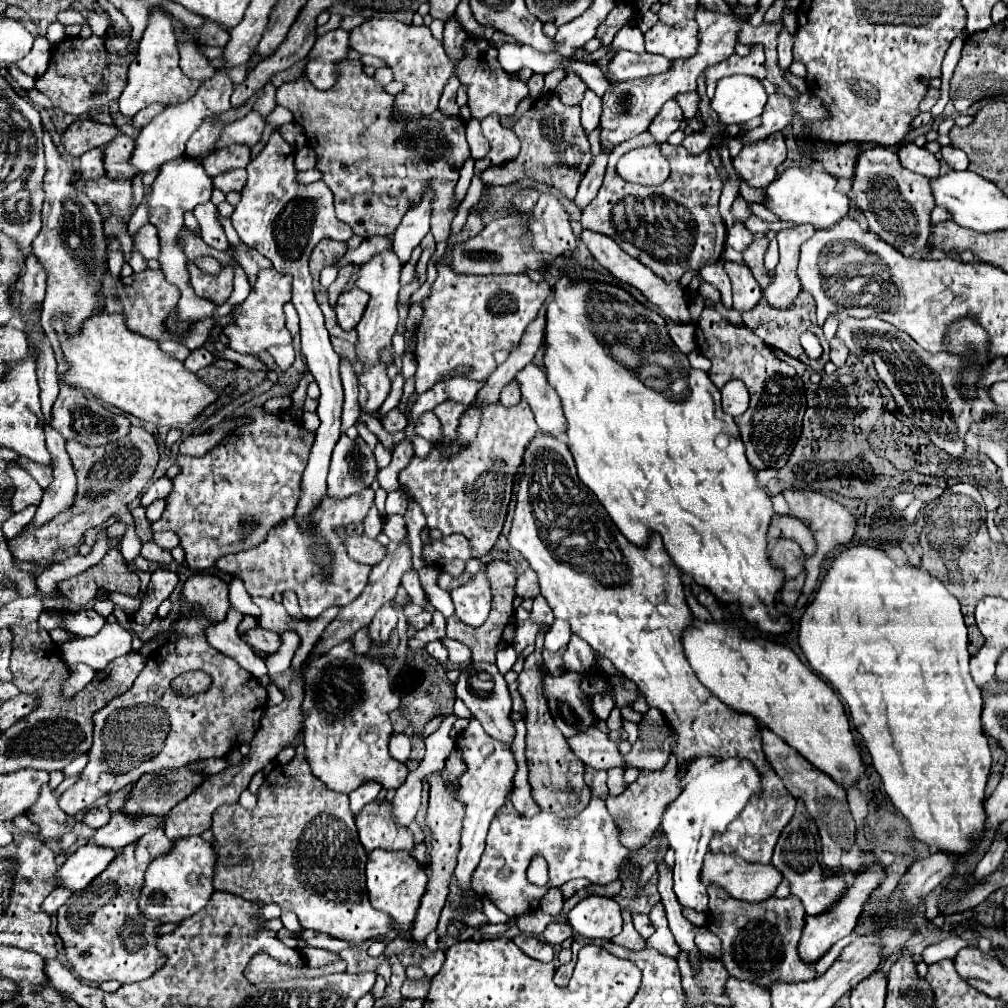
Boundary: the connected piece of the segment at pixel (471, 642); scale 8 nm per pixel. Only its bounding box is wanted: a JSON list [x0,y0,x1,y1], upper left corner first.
[446,560,516,662]

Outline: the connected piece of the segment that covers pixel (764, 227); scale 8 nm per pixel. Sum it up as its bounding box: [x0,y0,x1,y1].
[746,216,796,234]

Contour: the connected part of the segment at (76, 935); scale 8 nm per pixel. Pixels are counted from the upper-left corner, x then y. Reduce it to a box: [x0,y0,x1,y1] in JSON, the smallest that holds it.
[58,830,172,984]

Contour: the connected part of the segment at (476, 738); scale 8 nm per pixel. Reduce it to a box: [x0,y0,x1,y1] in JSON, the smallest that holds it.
[454,720,516,890]

